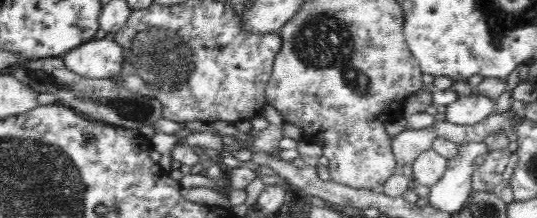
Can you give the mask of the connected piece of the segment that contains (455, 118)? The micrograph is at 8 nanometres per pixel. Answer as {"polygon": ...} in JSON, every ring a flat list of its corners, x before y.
{"polygon":[[471,93,461,96,456,102,447,105,447,121,453,124,473,125,497,113,497,100,485,93]]}

